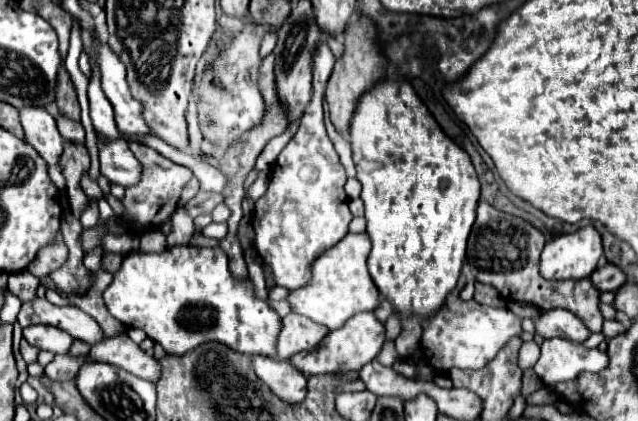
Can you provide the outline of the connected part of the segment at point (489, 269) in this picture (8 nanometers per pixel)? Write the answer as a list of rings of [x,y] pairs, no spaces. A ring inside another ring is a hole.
[[[480,201],[478,217],[468,237],[466,261],[476,281],[496,287],[504,299],[532,303],[540,311],[564,307],[576,313],[584,321],[584,325],[590,327],[592,333],[600,333],[602,323],[604,323],[600,307],[598,307],[600,291],[590,283],[590,277],[578,279],[578,281],[576,279],[570,279],[570,281],[568,279],[566,281],[542,279],[538,267],[540,267],[540,253],[542,253],[544,243],[546,243],[544,233],[536,229],[534,225],[530,225],[528,221],[502,213],[494,209],[488,201]]]

